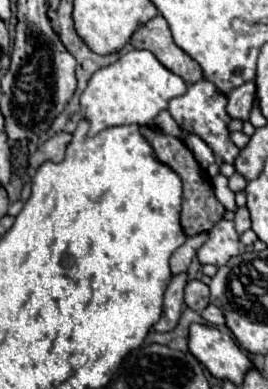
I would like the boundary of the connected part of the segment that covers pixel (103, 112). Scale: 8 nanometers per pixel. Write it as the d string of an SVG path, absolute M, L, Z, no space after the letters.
M133 49L115 63L93 73L79 101L93 131L101 131L115 125L151 125L157 113L167 109L169 99L179 97L185 89L187 83L179 75L165 69L151 51Z

